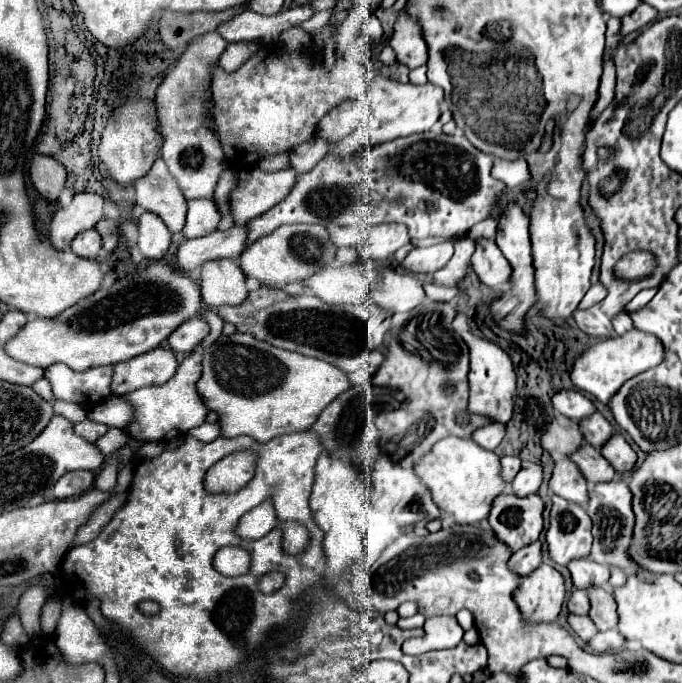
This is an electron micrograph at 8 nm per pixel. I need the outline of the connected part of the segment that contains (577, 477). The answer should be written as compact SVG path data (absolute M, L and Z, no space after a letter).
M560 458L554 462L554 470L552 470L552 478L550 478L550 490L554 494L558 494L566 500L578 502L578 504L588 502L588 482L580 474L578 466L568 458Z

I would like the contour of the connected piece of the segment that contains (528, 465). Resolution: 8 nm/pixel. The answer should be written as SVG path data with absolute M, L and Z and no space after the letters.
M522 462L522 470L512 480L510 490L516 496L528 496L538 492L540 484L542 484L542 466L534 462Z

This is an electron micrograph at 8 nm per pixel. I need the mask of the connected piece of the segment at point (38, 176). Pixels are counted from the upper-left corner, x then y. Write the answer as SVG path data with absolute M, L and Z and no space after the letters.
M34 154L30 164L30 180L46 200L56 200L66 182L66 170L54 158Z

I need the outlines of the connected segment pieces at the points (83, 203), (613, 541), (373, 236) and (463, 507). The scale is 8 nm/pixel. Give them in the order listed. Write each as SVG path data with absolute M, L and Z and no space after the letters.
M76 194L68 208L60 208L54 212L48 224L50 244L56 250L64 250L78 232L94 228L94 224L102 218L102 206L104 198L98 194Z
M616 480L600 482L590 488L588 514L594 524L592 526L594 544L592 544L590 558L604 566L618 566L618 568L624 568L626 572L638 572L640 568L634 562L630 562L630 558L626 554L626 550L630 546L630 538L632 538L632 526L634 526L634 514L632 514L630 500L632 500L632 494L630 494L626 482L616 482Z
M378 224L365 226L370 231L368 240L360 248L362 262L386 262L394 258L394 252L410 242L408 230L402 224Z
M454 436L438 440L428 454L418 458L418 462L414 464L414 472L430 490L434 504L440 510L456 516L460 524L472 524L486 518L494 496L498 496L506 488L500 478L500 458L494 452L480 448L472 440Z

